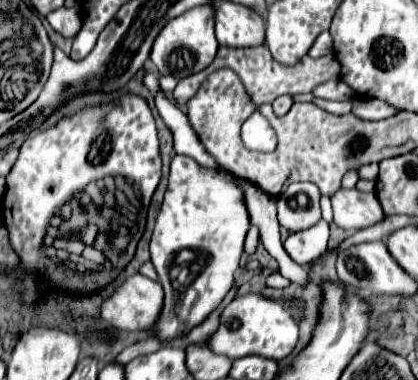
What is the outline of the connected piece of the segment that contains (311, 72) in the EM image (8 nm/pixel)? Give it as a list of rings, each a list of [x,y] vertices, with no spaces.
[[[259,47],[259,49],[219,49],[217,51],[217,57],[215,61],[203,69],[201,73],[195,73],[191,77],[185,77],[177,83],[175,91],[173,91],[173,97],[179,105],[185,105],[201,87],[201,83],[213,73],[213,71],[219,71],[219,69],[231,69],[239,75],[247,95],[251,97],[251,101],[255,105],[265,105],[265,103],[271,103],[275,97],[279,95],[297,95],[297,93],[311,93],[317,85],[329,81],[329,79],[337,79],[339,77],[339,63],[335,61],[335,55],[325,55],[325,57],[319,57],[319,59],[311,59],[309,55],[303,57],[303,61],[299,61],[299,65],[295,67],[283,67],[279,65],[267,47]]]

